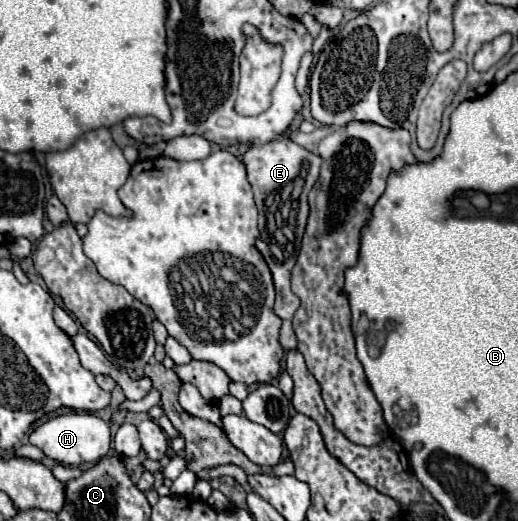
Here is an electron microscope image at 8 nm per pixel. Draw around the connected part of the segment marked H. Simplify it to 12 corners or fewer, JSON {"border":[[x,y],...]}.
{"border":[[73,412],[37,426],[29,442],[65,464],[95,464],[109,422]]}

